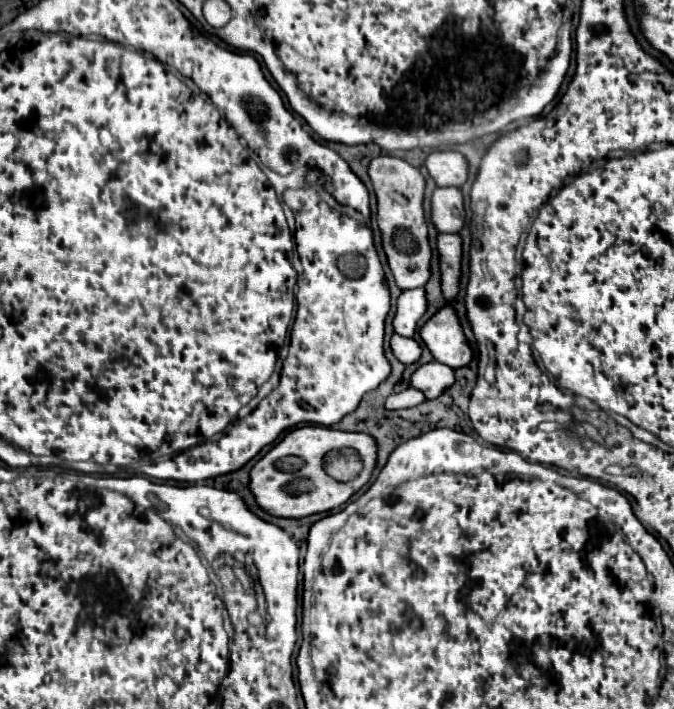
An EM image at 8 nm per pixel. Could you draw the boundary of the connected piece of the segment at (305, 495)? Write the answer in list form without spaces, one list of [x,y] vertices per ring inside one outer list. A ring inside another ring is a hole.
[[[307,425],[307,427],[299,427],[289,431],[271,451],[267,451],[249,471],[249,489],[257,501],[257,505],[273,515],[273,517],[293,517],[293,519],[301,519],[307,515],[315,515],[315,513],[325,513],[325,511],[333,511],[337,507],[341,507],[343,503],[347,503],[351,499],[353,493],[357,493],[371,477],[371,471],[375,467],[375,459],[377,459],[377,443],[373,437],[369,437],[367,433],[345,433],[345,431],[335,431],[331,427],[319,427],[319,425]],[[337,447],[351,447],[359,453],[361,461],[363,461],[363,471],[347,481],[347,483],[339,483],[335,479],[331,479],[325,471],[323,471],[323,455],[329,453],[331,449]],[[283,457],[297,457],[299,459],[299,467],[285,467]]]

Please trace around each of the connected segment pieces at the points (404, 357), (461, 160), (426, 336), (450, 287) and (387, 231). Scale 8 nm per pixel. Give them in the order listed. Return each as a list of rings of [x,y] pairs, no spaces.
[[[393,335],[391,337],[391,351],[393,355],[403,363],[403,365],[411,365],[415,361],[419,361],[421,357],[421,347],[417,341],[409,339],[409,337],[399,337]]]
[[[433,151],[425,167],[437,187],[461,187],[467,181],[467,159],[457,151]]]
[[[445,305],[441,311],[437,311],[419,329],[419,335],[425,343],[425,347],[431,351],[433,359],[451,369],[465,367],[473,357],[473,351],[463,335],[461,323],[449,305]]]
[[[439,233],[437,235],[439,271],[441,271],[441,291],[447,301],[453,301],[459,291],[459,263],[461,263],[461,237]]]
[[[379,155],[367,167],[375,197],[377,197],[377,225],[381,231],[381,245],[387,255],[387,263],[401,291],[423,287],[429,281],[431,247],[427,241],[427,223],[423,215],[423,191],[425,179],[403,159]]]

